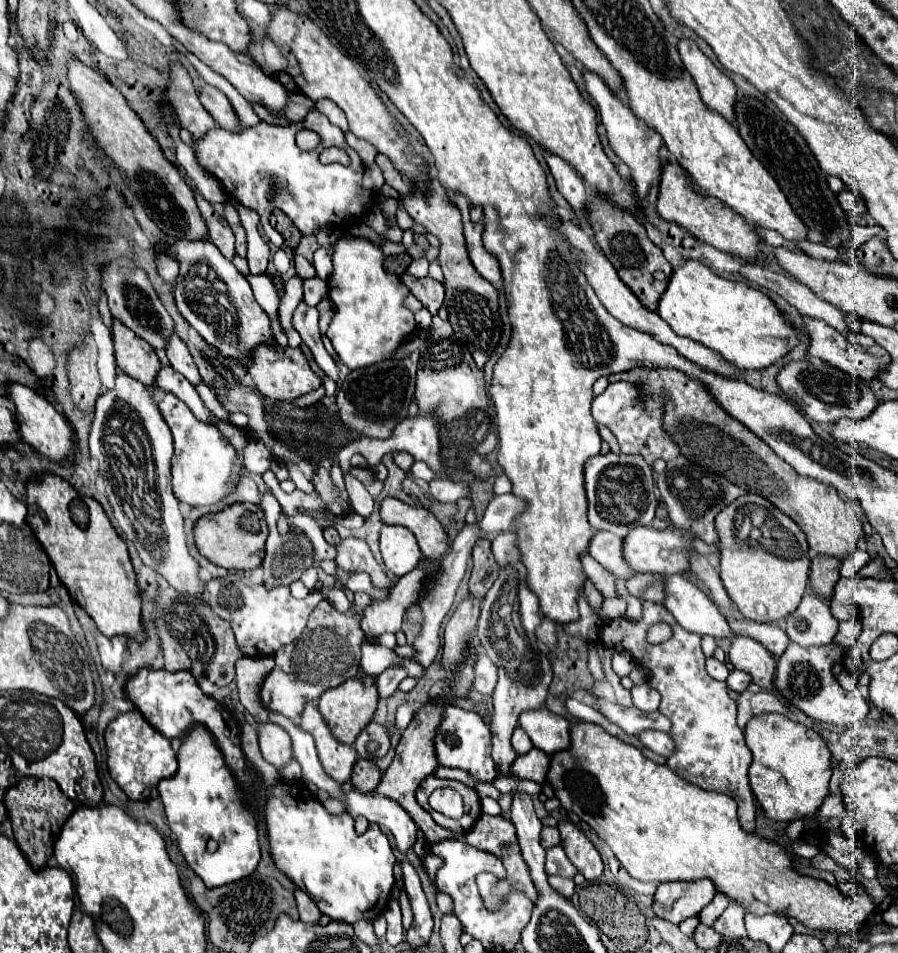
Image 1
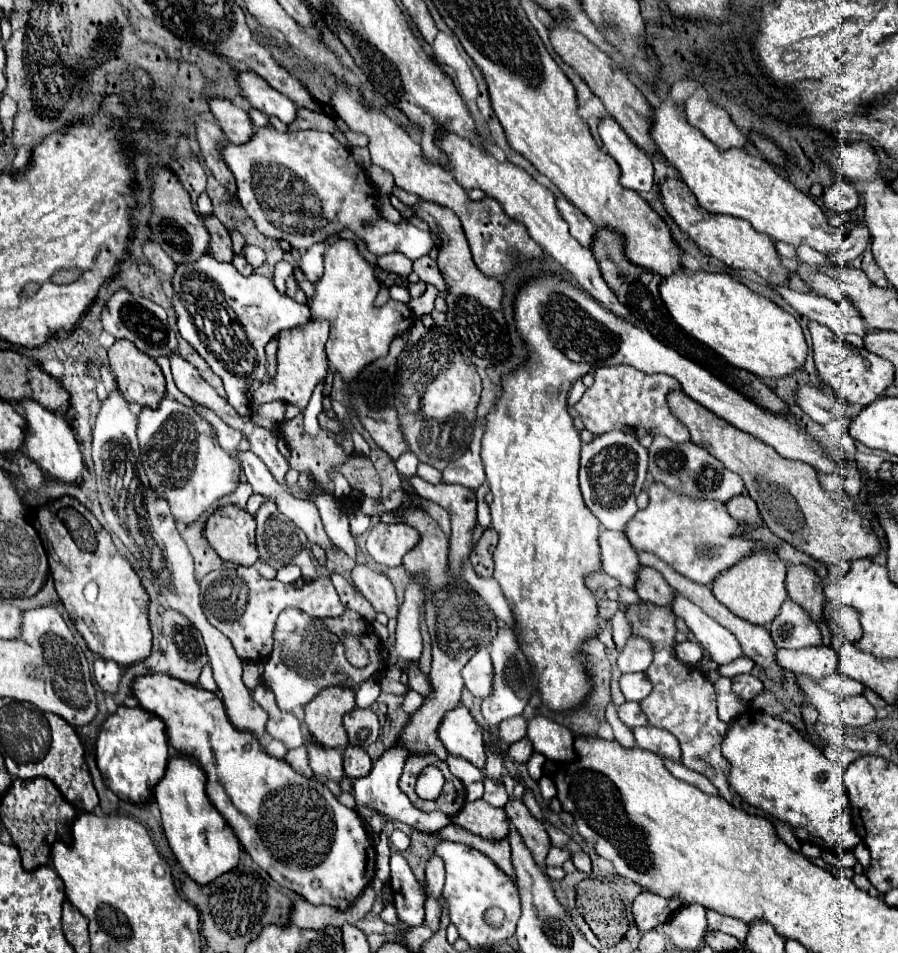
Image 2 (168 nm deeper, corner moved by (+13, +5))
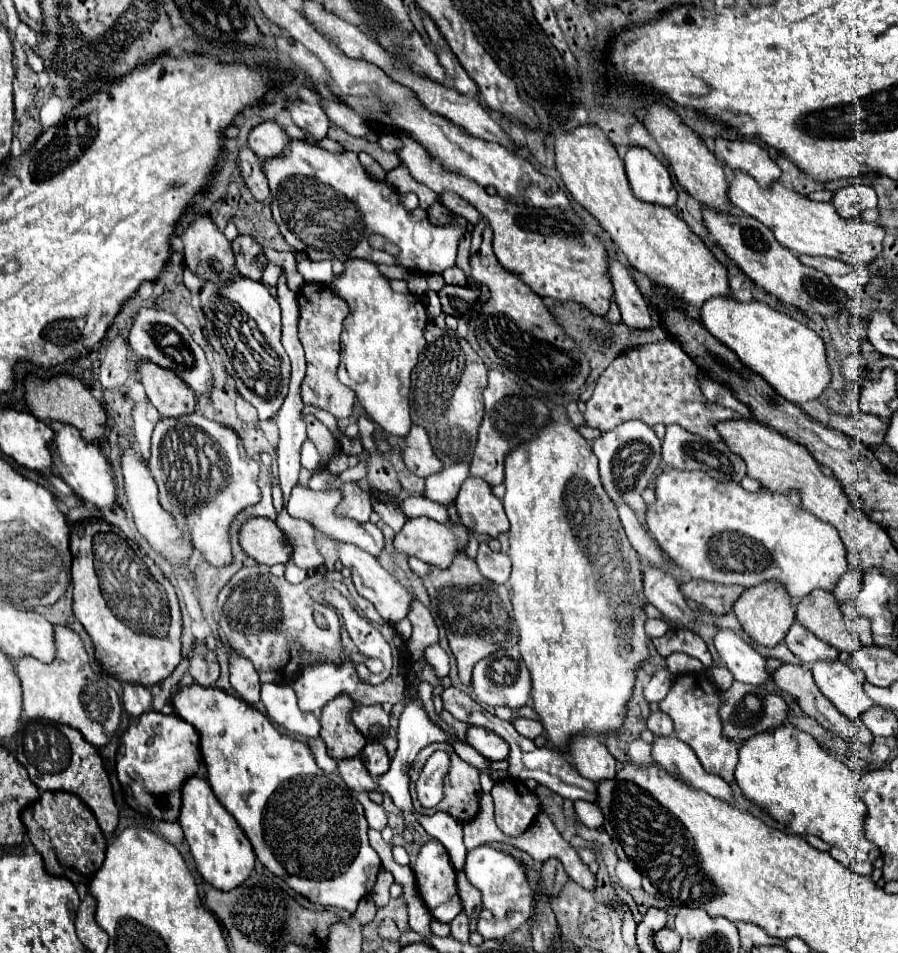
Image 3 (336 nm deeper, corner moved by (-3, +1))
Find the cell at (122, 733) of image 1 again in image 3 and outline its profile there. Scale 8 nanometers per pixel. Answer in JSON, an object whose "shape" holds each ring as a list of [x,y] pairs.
{"shape":[[[150,710],[150,712],[144,712],[138,720],[130,722],[126,732],[122,734],[120,746],[118,746],[118,754],[116,754],[116,772],[118,772],[118,780],[122,784],[126,802],[134,810],[148,812],[148,814],[156,816],[158,820],[176,822],[178,820],[178,812],[180,812],[180,786],[190,776],[196,774],[198,762],[200,762],[200,738],[198,738],[194,726],[184,722],[176,714],[164,716],[160,712]]]}

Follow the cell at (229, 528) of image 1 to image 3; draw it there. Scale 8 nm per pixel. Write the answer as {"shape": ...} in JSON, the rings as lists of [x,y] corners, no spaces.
{"shape":[[[250,518],[242,524],[240,532],[242,550],[258,564],[276,566],[290,560],[290,546],[284,542],[284,534],[268,518]]]}

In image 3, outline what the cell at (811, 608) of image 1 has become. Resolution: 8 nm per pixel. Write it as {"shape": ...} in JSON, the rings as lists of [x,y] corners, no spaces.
{"shape":[[[794,620],[794,624],[788,630],[784,642],[790,648],[790,652],[796,658],[800,658],[802,662],[810,662],[812,664],[816,660],[836,660],[838,658],[838,650],[836,648],[832,648],[826,642],[822,642],[812,632],[808,632],[808,628],[804,628],[798,620]]]}

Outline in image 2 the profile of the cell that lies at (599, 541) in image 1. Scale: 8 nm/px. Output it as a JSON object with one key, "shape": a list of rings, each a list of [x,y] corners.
{"shape":[[[604,530],[600,534],[600,550],[602,550],[602,568],[608,576],[616,578],[622,586],[634,590],[638,580],[640,562],[636,552],[632,550],[624,532]]]}

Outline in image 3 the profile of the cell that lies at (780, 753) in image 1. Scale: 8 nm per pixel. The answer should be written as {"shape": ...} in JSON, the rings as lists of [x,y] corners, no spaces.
{"shape":[[[790,724],[756,734],[738,750],[736,784],[748,800],[798,836],[814,834],[844,850],[852,860],[874,862],[880,850],[864,838],[864,802],[856,796],[856,780],[846,764],[822,750],[808,732]]]}

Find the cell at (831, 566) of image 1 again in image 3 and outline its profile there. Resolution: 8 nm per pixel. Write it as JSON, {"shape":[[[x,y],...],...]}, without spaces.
{"shape":[[[816,588],[796,604],[796,620],[814,632],[820,640],[848,654],[856,652],[862,642],[844,626],[844,616],[832,592]]]}

